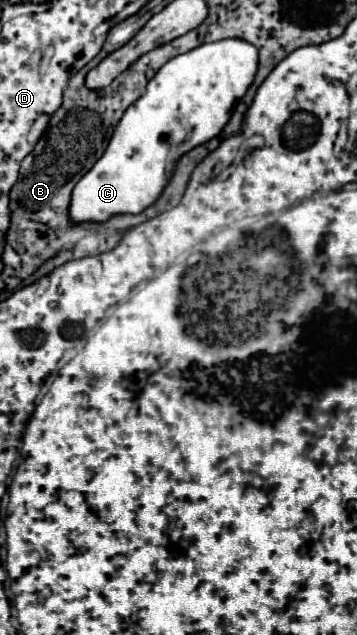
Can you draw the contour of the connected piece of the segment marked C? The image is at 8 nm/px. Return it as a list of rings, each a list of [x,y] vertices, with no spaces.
[[[217,40],[201,44],[185,54],[179,54],[165,62],[157,74],[149,80],[145,94],[127,108],[117,124],[107,152],[95,162],[95,166],[79,180],[71,194],[71,220],[83,222],[107,222],[117,214],[139,214],[151,206],[169,184],[177,160],[199,144],[215,138],[229,122],[233,106],[245,96],[257,72],[257,48],[245,40]]]

